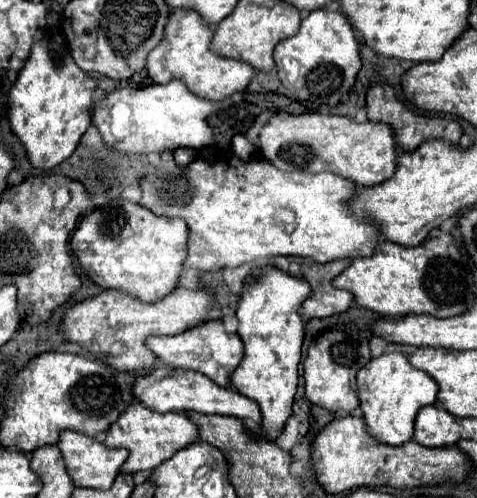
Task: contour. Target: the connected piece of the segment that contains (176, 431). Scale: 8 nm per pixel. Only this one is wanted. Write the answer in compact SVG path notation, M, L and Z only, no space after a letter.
M130 403L118 417L118 421L112 423L112 427L106 433L104 445L114 449L128 449L130 455L120 467L120 473L136 473L144 469L154 469L162 461L170 459L176 451L188 447L188 443L198 439L198 427L192 425L184 413L156 413L144 407L142 403Z

